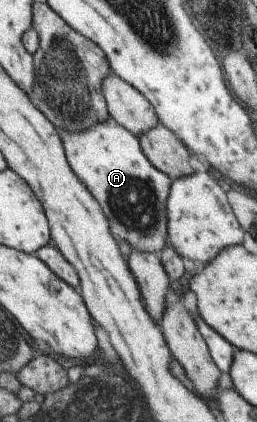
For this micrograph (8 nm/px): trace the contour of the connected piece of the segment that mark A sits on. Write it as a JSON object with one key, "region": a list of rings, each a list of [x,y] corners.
{"region":[[[111,118],[84,131],[73,132],[60,129],[59,134],[64,142],[69,164],[98,200],[117,241],[123,239],[132,250],[159,254],[168,244],[166,243],[166,239],[169,238],[168,201],[174,180],[152,165],[141,148],[139,138]]]}

